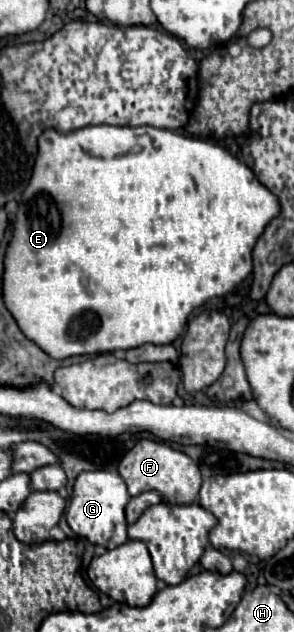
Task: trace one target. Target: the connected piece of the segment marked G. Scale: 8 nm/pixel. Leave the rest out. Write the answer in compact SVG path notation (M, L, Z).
M106 470L80 472L74 484L74 496L66 510L66 522L78 536L88 538L92 544L100 544L108 550L116 548L128 540L126 518L124 518L124 508L128 500L130 494L120 474L106 472Z

